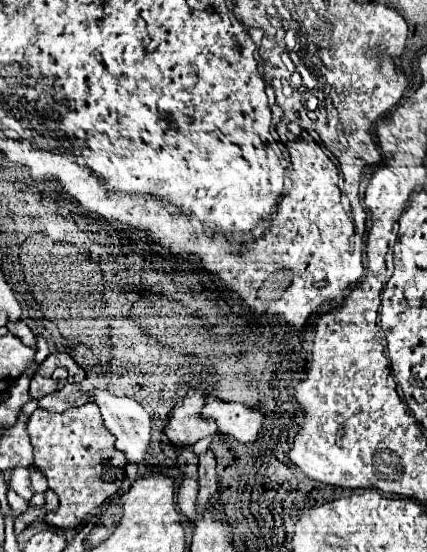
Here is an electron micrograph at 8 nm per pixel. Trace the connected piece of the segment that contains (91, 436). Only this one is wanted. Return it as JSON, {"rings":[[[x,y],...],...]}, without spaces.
{"rings":[[[89,402],[61,414],[37,408],[29,418],[29,436],[35,448],[35,466],[43,470],[49,488],[59,496],[59,510],[49,516],[49,522],[57,528],[77,528],[87,514],[121,488],[127,460],[115,448],[113,434],[103,426],[97,404]]]}

